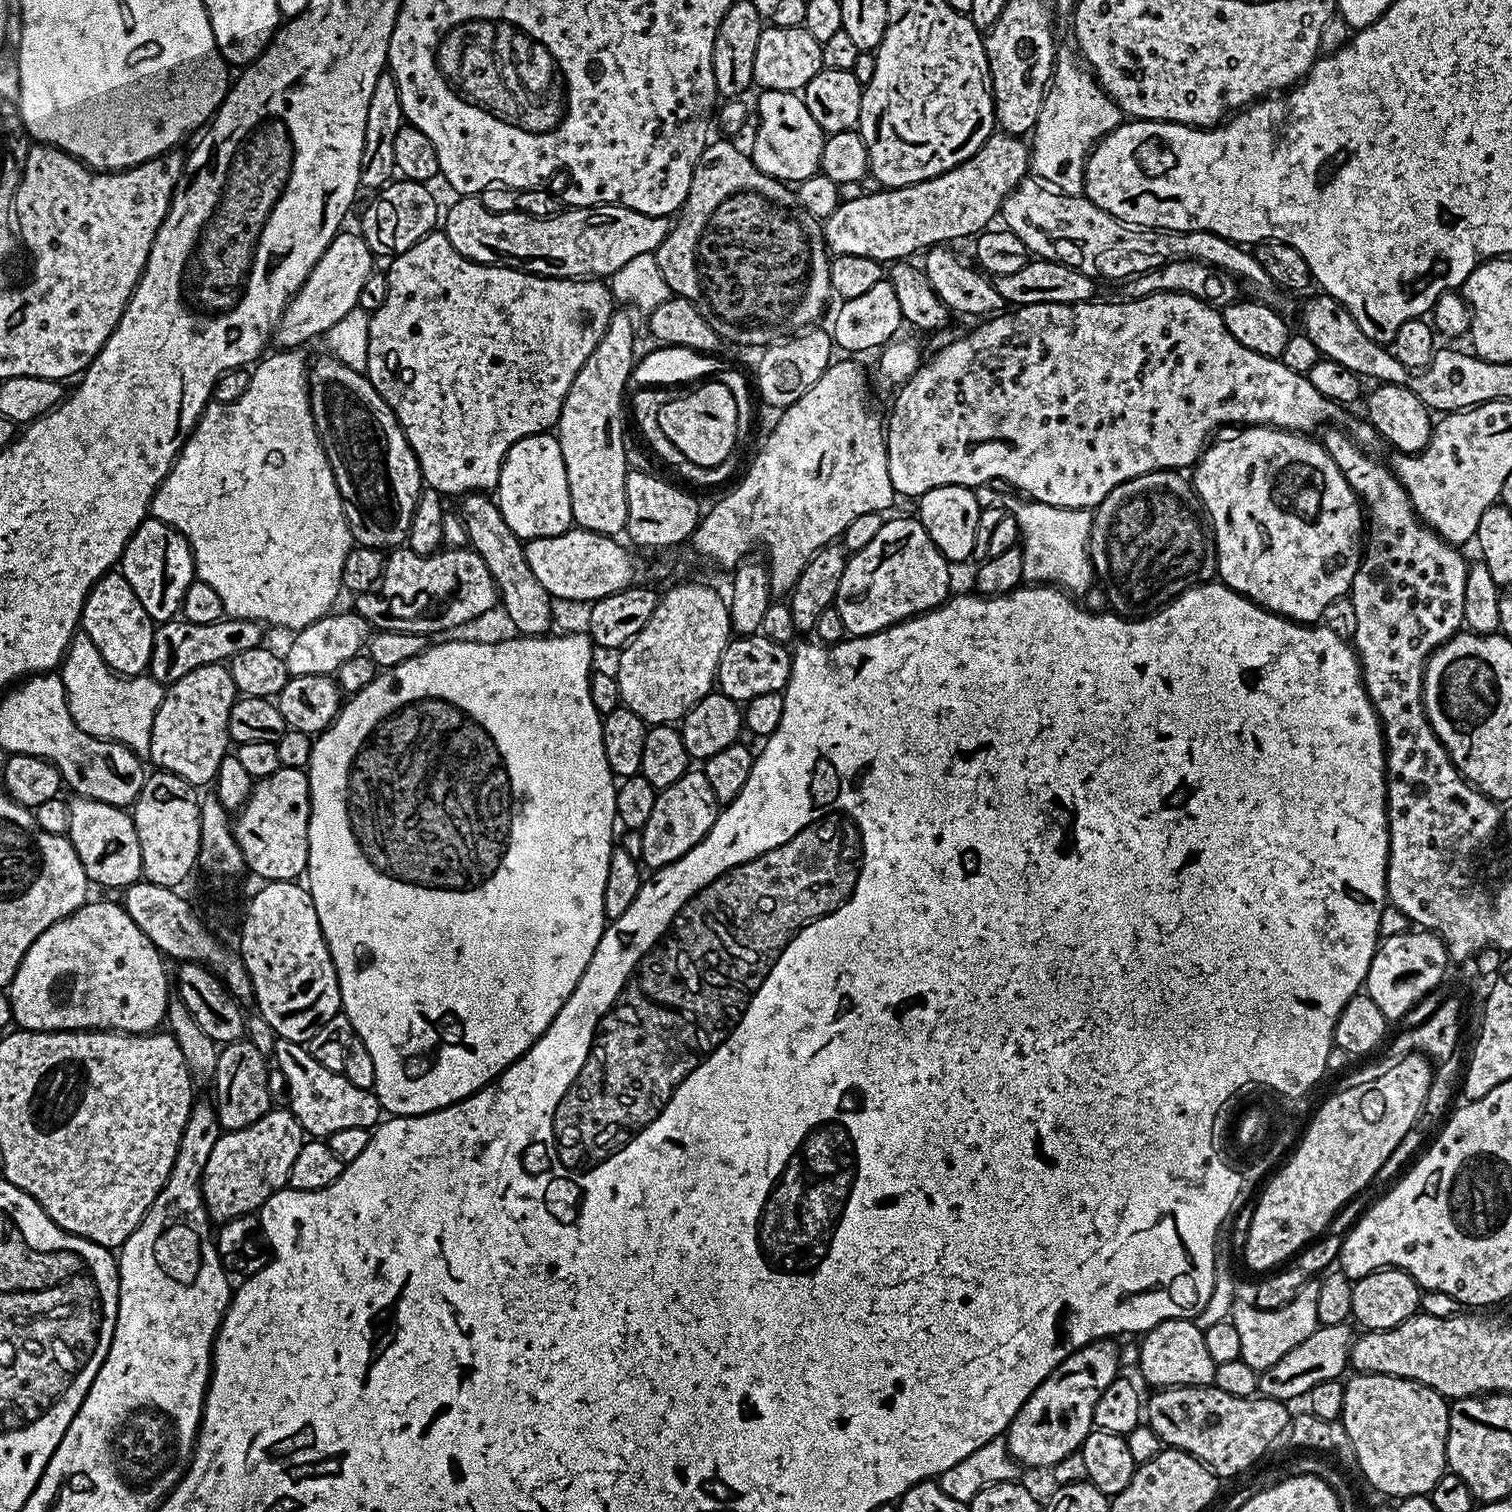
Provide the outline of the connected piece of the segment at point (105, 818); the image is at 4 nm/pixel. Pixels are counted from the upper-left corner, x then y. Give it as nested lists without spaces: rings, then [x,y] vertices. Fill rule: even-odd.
[[[76,796],[67,801],[68,830],[67,838],[74,846],[93,885],[123,890],[141,879],[142,846],[138,846],[138,830],[131,815],[118,806],[106,802],[91,800],[85,796]]]

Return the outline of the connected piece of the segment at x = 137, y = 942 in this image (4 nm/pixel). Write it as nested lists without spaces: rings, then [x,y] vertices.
[[[96,900],[85,902],[76,912],[71,912],[69,916],[63,916],[54,926],[50,926],[26,950],[18,970],[14,974],[12,983],[8,985],[8,1001],[12,1007],[13,1021],[21,1029],[29,1032],[86,1032],[89,1030],[103,1030],[105,1032],[131,1032],[133,1034],[143,1034],[146,1032],[155,1032],[161,1027],[164,1015],[168,1012],[168,984],[170,988],[170,972],[164,969],[166,965],[165,957],[152,945],[150,938],[134,926],[130,914],[119,904],[111,904],[108,900]]]

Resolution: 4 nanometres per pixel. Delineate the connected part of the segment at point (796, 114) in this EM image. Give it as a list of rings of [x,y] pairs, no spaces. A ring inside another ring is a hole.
[[[782,90],[761,91],[754,112],[760,115],[756,124],[756,137],[752,140],[750,155],[762,174],[785,182],[799,182],[820,172],[822,146],[826,134],[806,110],[803,95]]]

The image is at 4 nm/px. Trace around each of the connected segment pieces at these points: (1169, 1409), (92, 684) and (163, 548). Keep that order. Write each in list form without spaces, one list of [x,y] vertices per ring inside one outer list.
[[[1193,1386],[1190,1388],[1162,1388],[1151,1393],[1153,1396],[1146,1400],[1146,1422],[1154,1430],[1154,1434],[1158,1434],[1161,1445],[1177,1448],[1183,1452],[1190,1453],[1194,1458],[1198,1458],[1201,1462],[1212,1469],[1217,1477],[1224,1478],[1224,1476],[1236,1476],[1239,1472],[1244,1472],[1251,1466],[1255,1460],[1260,1460],[1268,1452],[1268,1447],[1279,1438],[1284,1432],[1284,1427],[1288,1424],[1288,1408],[1287,1403],[1279,1400],[1266,1400],[1263,1398],[1253,1398],[1247,1396],[1246,1398],[1238,1398],[1234,1394],[1226,1394],[1226,1390],[1218,1390],[1214,1386]]]
[[[77,631],[61,661],[60,677],[67,692],[72,721],[92,737],[126,745],[137,756],[147,757],[154,716],[162,704],[165,687],[151,675],[119,676],[106,666],[88,635]]]
[[[145,518],[138,530],[134,530],[118,561],[118,571],[126,578],[126,582],[130,582],[130,590],[138,594],[142,610],[146,610],[146,614],[150,614],[156,624],[165,624],[167,620],[175,620],[181,615],[180,607],[186,598],[186,590],[190,590],[193,580],[197,579],[196,560],[192,556],[192,546],[188,539],[177,528],[170,527],[159,518]]]

